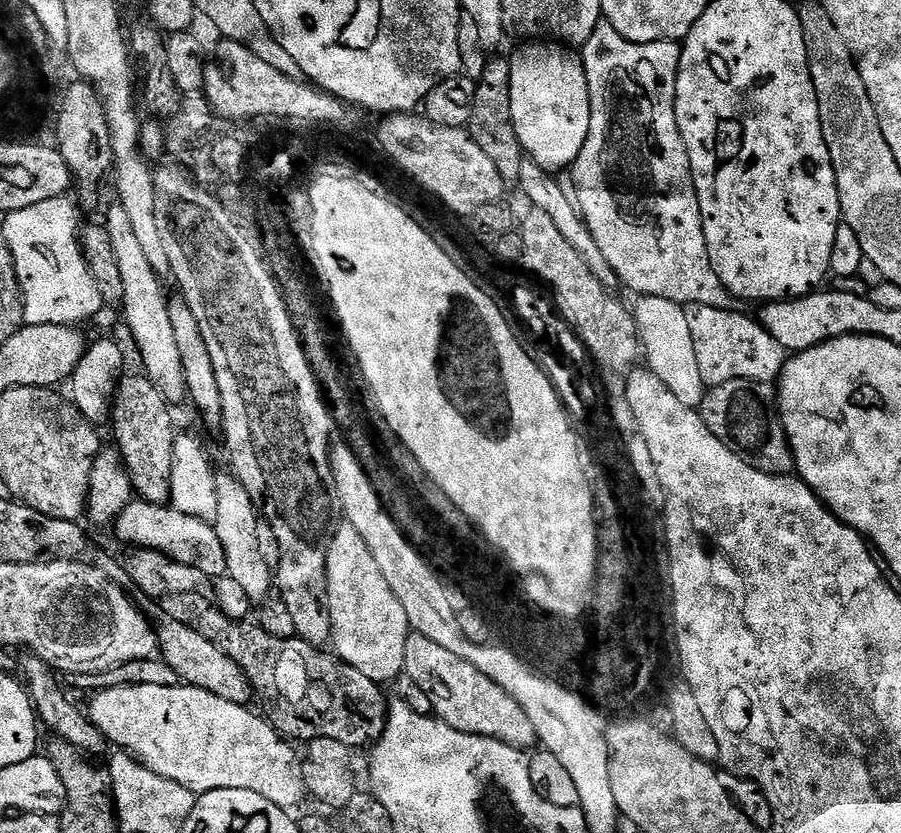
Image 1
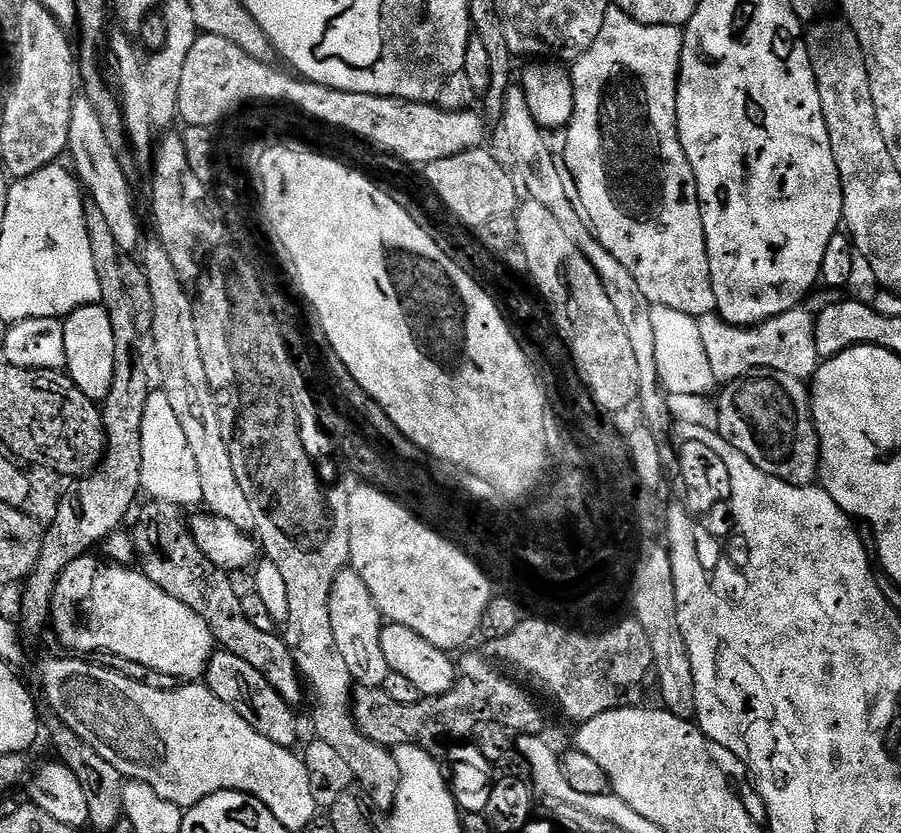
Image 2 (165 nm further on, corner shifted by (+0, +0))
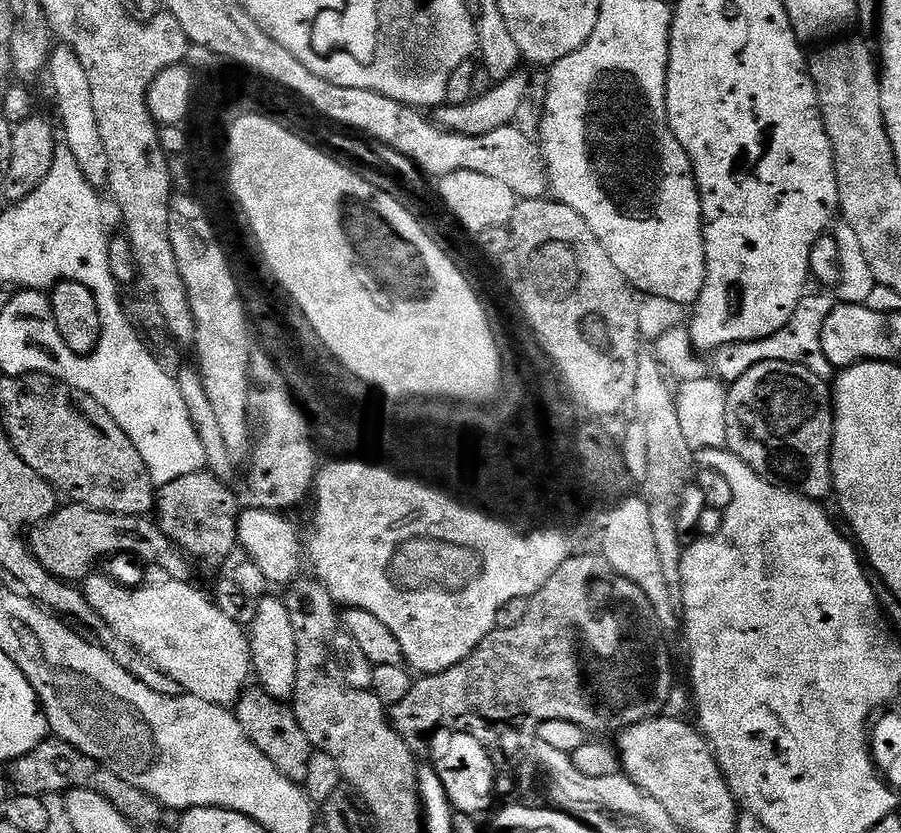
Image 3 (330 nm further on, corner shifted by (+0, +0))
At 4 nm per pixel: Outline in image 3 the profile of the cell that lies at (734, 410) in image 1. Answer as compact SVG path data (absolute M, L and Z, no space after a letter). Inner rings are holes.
M762 362L734 381L728 388L726 402L726 438L728 451L771 484L793 489L817 502L833 495L832 389L829 381L806 370L804 364Z

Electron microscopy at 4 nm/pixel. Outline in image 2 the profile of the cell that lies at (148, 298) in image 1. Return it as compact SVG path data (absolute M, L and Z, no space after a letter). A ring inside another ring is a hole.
M77 95L74 110L70 114L70 138L67 151L72 152L72 164L75 175L82 185L83 191L96 203L98 210L106 217L110 231L114 234L114 242L118 242L121 253L132 254L141 247L140 216L136 213L136 200L132 197L132 188L124 168L120 165L117 149L110 146L106 138L106 130L102 130L102 122L98 118L98 110L89 102L87 96Z

